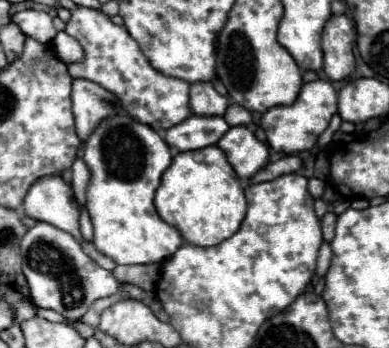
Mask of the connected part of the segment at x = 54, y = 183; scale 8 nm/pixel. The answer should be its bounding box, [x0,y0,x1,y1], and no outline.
[23,175,87,245]

